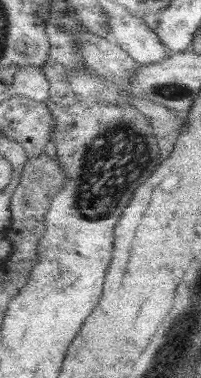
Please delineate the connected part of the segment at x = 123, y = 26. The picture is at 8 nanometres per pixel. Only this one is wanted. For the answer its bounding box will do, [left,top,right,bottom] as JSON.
[107,16,175,65]

